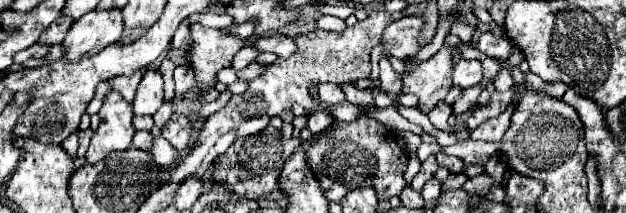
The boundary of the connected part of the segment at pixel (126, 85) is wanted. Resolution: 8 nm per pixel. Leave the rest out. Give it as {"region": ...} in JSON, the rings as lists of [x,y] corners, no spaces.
{"region":[[[137,71],[131,77],[115,77],[109,83],[111,83],[113,91],[119,91],[123,95],[123,99],[131,103],[131,99],[135,97],[135,89],[137,89],[141,77],[143,77],[143,71]]]}

